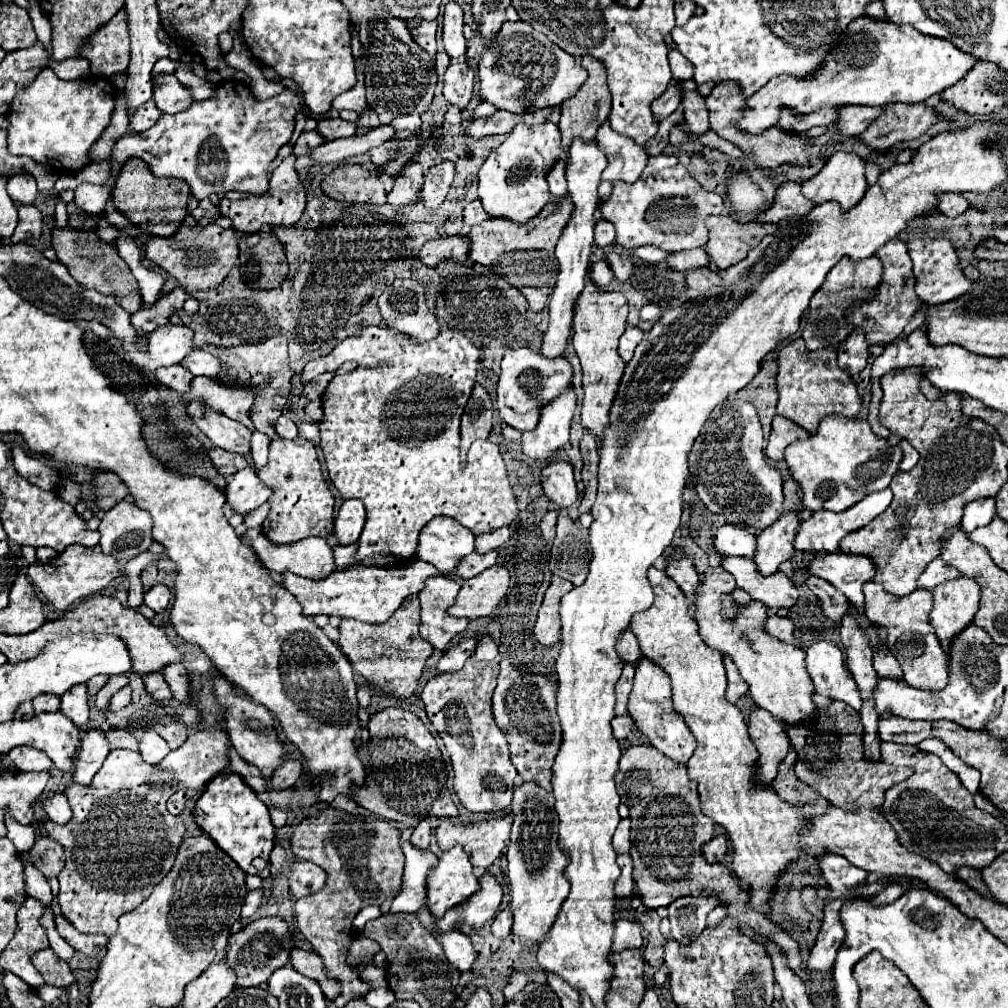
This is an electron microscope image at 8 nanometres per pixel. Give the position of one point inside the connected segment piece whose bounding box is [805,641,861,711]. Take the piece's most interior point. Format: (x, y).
(824, 660)

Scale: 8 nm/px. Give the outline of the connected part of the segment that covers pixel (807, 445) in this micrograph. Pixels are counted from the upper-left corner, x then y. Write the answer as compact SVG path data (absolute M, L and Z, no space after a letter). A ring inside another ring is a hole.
M825 417L819 425L817 435L811 435L807 441L795 441L785 449L785 461L787 461L789 473L799 483L799 489L803 493L803 505L811 511L829 509L829 511L837 511L837 513L859 503L869 493L889 487L895 471L899 469L901 457L903 457L901 449L889 447L889 443L885 439L879 439L871 431L867 421L845 419L845 417Z

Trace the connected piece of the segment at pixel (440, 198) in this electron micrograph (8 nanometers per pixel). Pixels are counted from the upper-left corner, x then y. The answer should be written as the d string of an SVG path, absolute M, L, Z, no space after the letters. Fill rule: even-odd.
M451 161L437 163L425 173L425 185L421 189L421 201L427 209L437 209L445 201L447 191L453 183L453 175L455 175L455 165Z

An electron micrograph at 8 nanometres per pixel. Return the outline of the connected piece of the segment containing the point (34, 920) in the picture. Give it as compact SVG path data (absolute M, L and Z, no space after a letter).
M27 897L21 909L17 911L17 935L13 935L13 939L5 947L1 965L5 971L11 971L13 975L21 977L33 989L43 985L43 975L37 969L33 969L31 955L49 947L47 935L39 925L41 915L43 903L33 897Z

